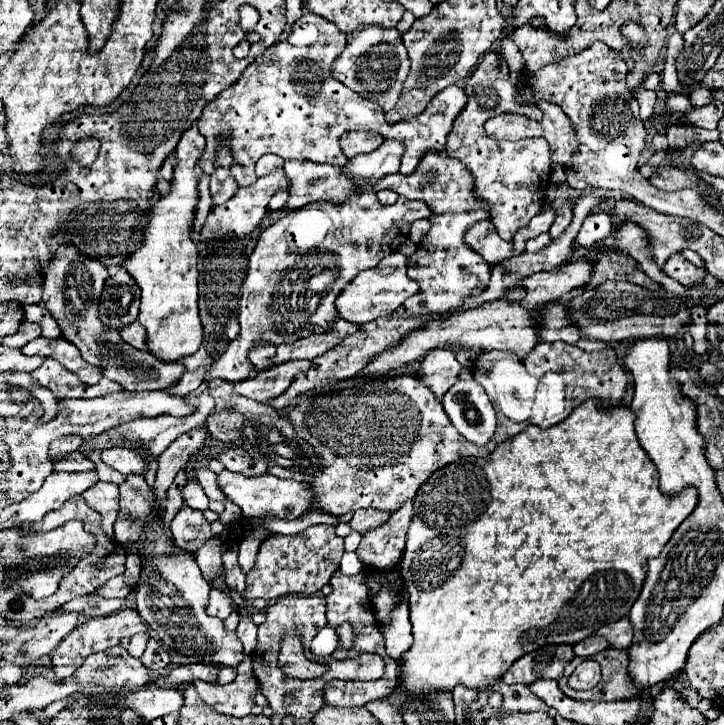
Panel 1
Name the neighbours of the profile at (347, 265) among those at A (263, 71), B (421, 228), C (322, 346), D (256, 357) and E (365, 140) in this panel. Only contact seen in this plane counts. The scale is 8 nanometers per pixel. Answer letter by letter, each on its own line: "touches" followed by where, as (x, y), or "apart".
A: touches (402, 152)
B: touches (412, 223)
C: touches (310, 334)
D: touches (253, 344)
E: touches (367, 152)

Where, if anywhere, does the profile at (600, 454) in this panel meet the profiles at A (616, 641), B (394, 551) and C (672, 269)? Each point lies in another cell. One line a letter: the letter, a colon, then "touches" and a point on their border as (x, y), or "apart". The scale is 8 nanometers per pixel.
A: touches (609, 623)
B: touches (407, 531)
C: apart

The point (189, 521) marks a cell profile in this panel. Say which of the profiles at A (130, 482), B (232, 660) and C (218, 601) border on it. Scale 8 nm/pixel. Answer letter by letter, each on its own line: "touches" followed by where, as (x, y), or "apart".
A: apart
B: touches (177, 543)
C: apart

